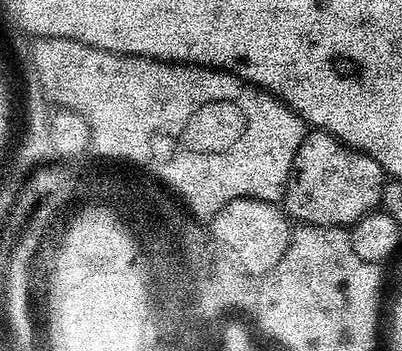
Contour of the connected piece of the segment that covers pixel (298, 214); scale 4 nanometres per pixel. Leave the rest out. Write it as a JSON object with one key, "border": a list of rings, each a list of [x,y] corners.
{"border":[[[313,130],[304,139],[304,144],[298,149],[298,157],[294,157],[294,169],[292,176],[288,182],[288,191],[284,194],[284,202],[282,204],[283,210],[286,212],[289,220],[295,221],[300,225],[307,225],[309,227],[342,227],[345,229],[351,228],[359,219],[364,219],[367,215],[373,214],[384,202],[384,185],[386,176],[382,165],[378,165],[378,161],[374,161],[368,155],[363,155],[360,151],[354,151],[351,147],[344,146],[339,143],[333,135],[328,135],[324,131]]]}

